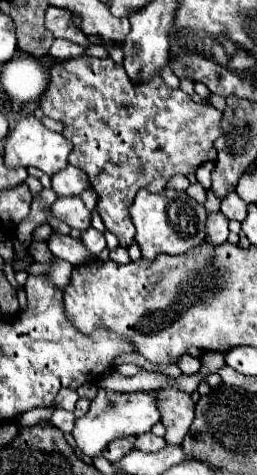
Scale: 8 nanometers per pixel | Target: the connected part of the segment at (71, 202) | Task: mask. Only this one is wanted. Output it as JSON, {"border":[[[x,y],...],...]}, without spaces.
{"border":[[[79,196],[75,198],[57,198],[53,204],[53,214],[77,230],[87,230],[91,226],[91,212]]]}

